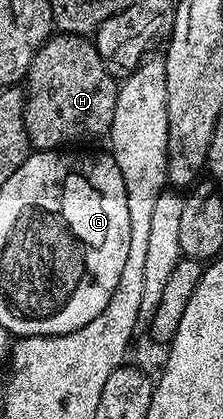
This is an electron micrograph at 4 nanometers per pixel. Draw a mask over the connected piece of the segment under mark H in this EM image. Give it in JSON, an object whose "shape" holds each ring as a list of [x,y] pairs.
{"shape":[[[54,34],[45,41],[45,45],[35,54],[35,58],[29,67],[29,74],[23,84],[25,93],[25,125],[27,126],[27,134],[29,135],[29,143],[37,150],[57,150],[62,146],[69,146],[72,140],[81,140],[84,136],[101,136],[104,137],[109,131],[113,115],[115,114],[115,102],[117,101],[117,90],[119,84],[114,80],[111,74],[107,74],[107,66],[103,66],[103,62],[97,53],[97,45],[92,39],[85,36],[74,36],[72,34]]]}

